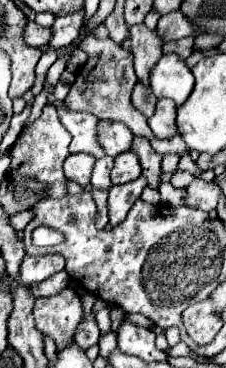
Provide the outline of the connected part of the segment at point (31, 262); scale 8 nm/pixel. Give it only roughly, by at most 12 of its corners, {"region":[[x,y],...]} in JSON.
{"region":[[59,253],[27,255],[21,283],[41,283],[65,267]]}

